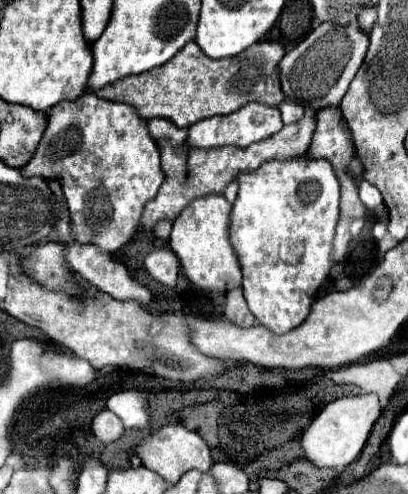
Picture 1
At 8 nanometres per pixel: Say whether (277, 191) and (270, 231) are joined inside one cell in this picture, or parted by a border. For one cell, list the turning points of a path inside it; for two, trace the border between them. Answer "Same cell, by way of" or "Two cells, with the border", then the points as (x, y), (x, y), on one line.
Same cell, by way of (278, 211)

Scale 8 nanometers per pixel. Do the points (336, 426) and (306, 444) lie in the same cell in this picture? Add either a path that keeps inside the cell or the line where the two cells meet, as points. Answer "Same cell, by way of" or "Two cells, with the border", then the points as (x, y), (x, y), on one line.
Same cell, by way of (320, 434)

